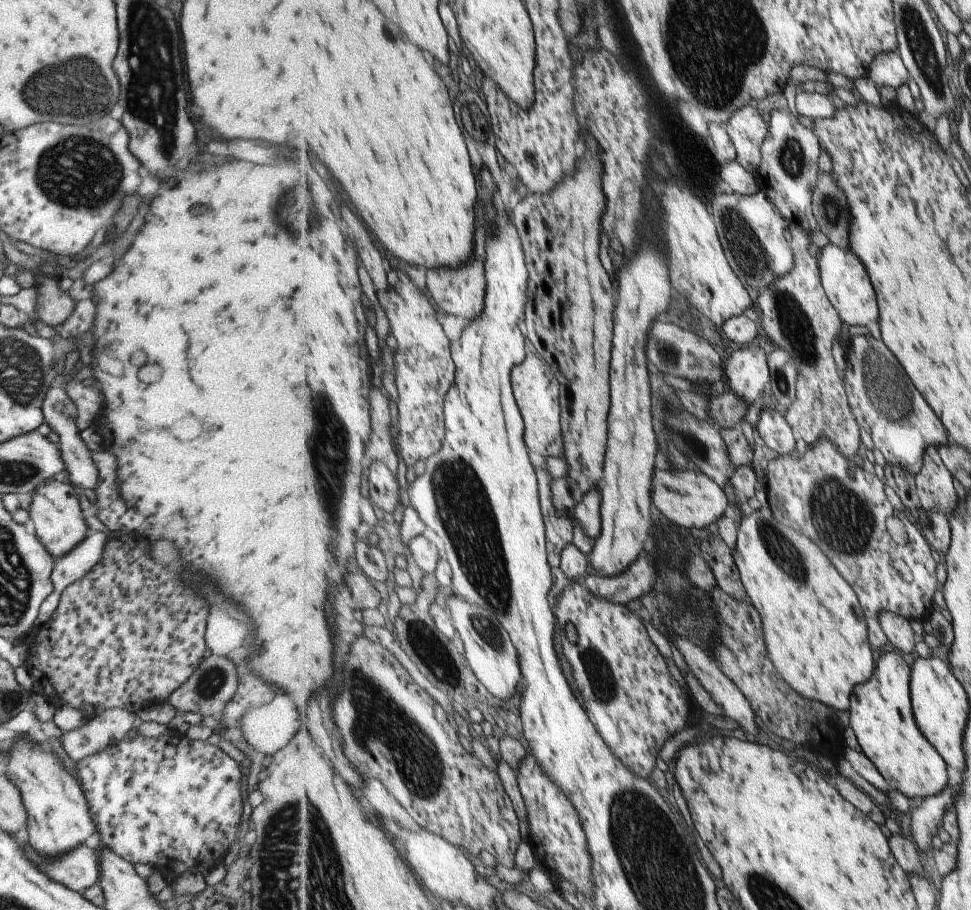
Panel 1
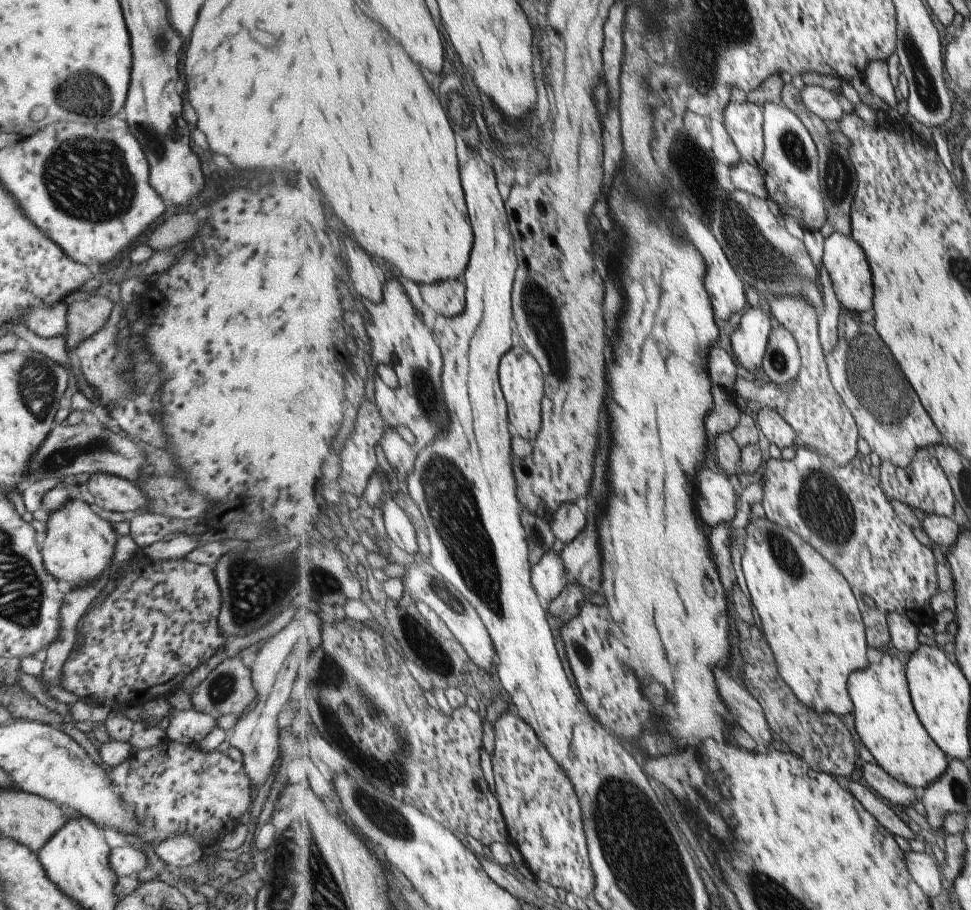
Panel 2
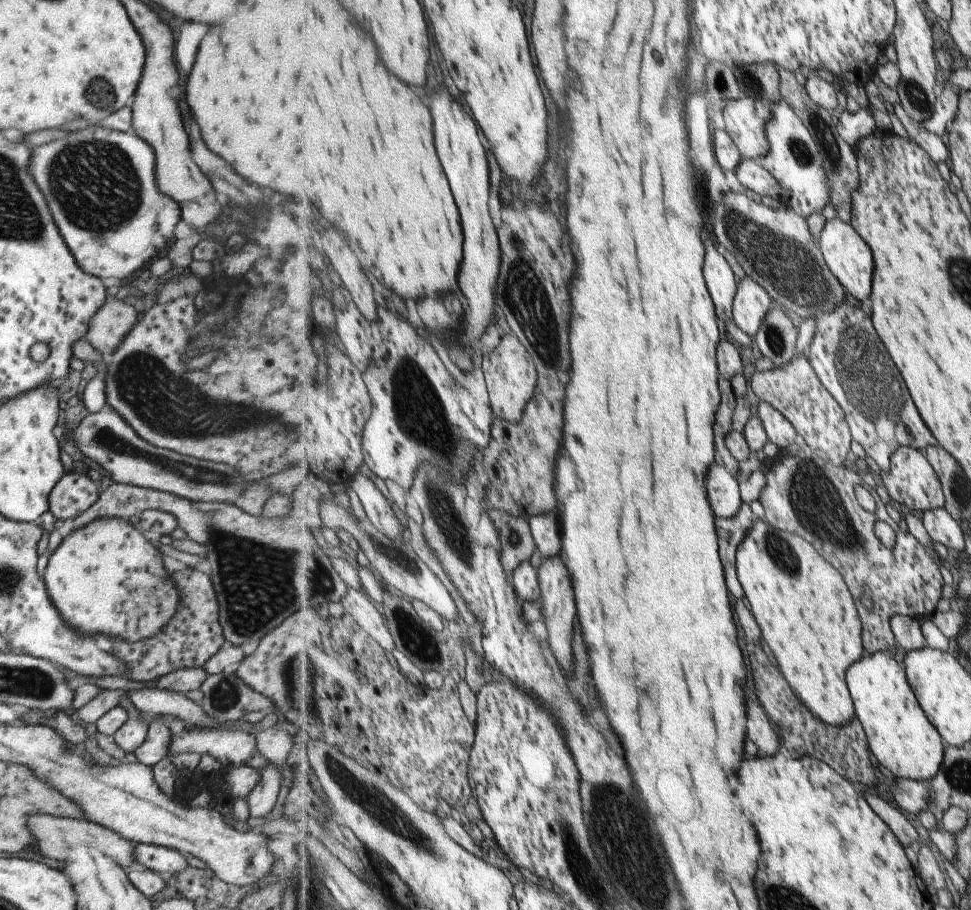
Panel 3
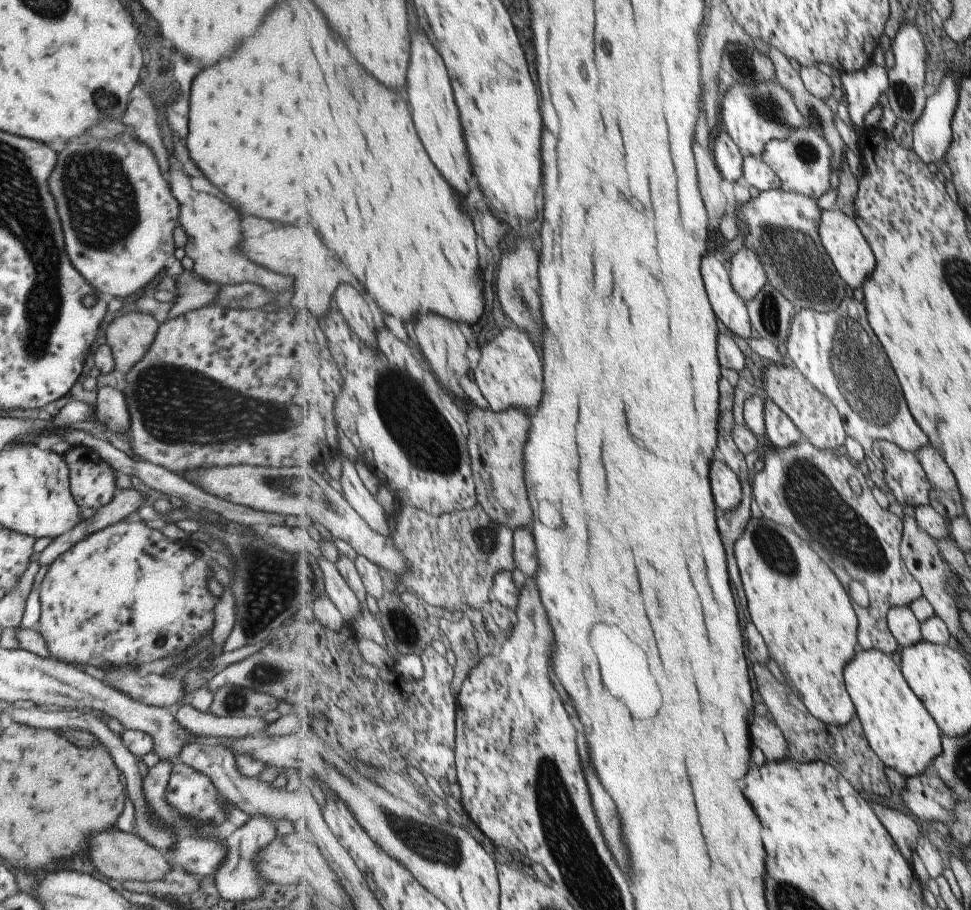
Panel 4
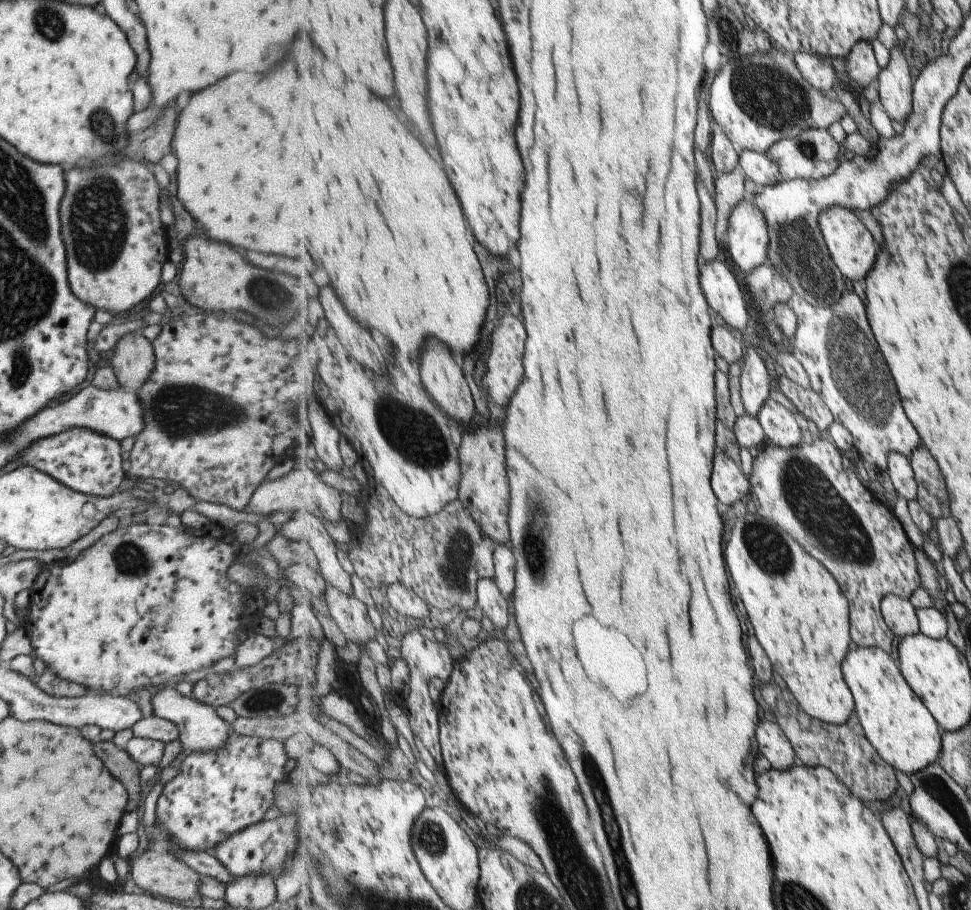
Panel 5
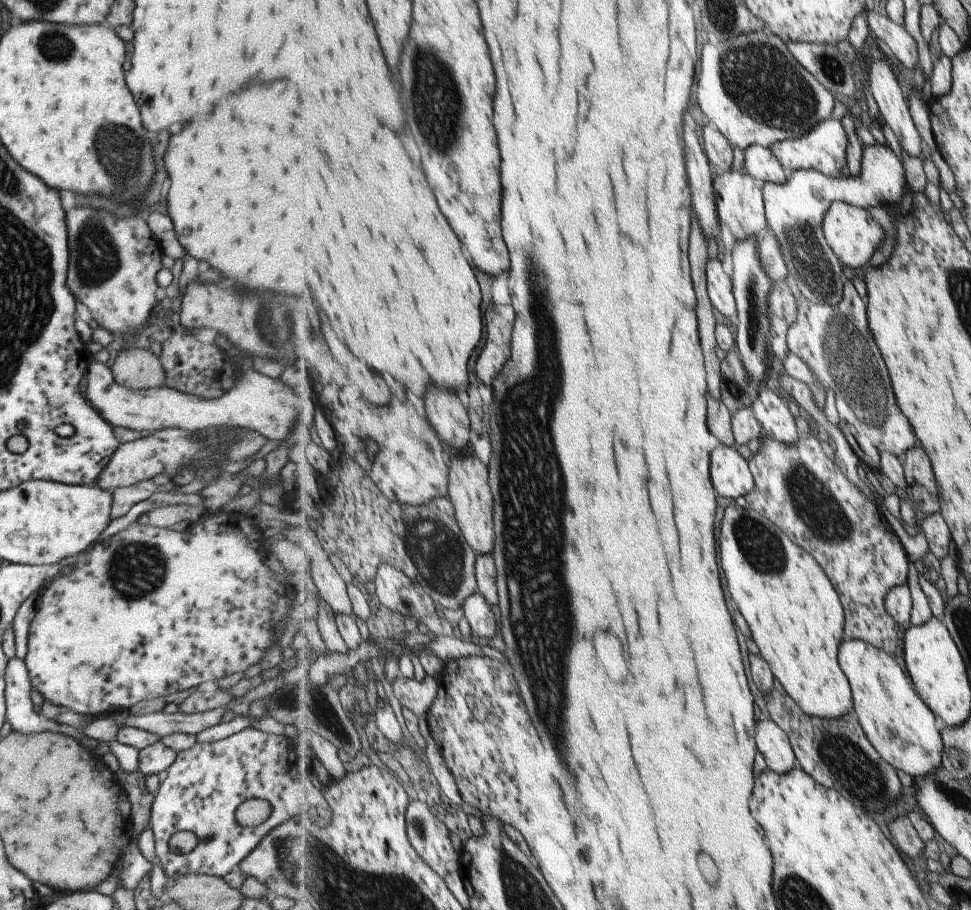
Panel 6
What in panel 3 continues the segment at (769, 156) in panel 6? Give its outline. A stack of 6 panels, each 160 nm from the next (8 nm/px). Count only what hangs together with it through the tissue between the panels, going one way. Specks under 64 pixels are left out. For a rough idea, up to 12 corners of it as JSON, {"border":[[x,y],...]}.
{"border":[[742,159],[740,183],[779,200],[781,183],[756,159]]}

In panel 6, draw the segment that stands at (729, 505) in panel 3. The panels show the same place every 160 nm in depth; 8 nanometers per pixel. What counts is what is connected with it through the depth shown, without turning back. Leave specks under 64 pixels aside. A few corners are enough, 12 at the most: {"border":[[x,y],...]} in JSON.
{"border":[[721,444],[711,460],[715,488],[746,498],[756,488],[750,464]]}

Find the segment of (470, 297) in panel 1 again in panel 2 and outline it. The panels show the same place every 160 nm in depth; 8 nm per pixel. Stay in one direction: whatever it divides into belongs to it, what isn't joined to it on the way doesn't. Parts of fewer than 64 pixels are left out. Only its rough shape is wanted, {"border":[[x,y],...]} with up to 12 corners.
{"border":[[461,280],[423,284],[425,302],[440,317],[465,312]]}

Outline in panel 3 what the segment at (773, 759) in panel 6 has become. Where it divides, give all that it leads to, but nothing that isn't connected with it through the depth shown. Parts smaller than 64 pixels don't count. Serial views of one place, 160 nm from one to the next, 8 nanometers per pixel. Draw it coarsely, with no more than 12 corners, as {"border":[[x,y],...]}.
{"border":[[755,700],[747,702],[749,738],[763,754],[779,752],[779,736]]}

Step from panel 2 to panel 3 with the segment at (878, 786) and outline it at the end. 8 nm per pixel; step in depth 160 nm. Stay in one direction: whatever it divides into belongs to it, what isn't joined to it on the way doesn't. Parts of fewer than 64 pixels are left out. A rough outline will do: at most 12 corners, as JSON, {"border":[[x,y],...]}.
{"border":[[896,778],[890,789],[905,812],[929,809],[930,790],[921,781]]}

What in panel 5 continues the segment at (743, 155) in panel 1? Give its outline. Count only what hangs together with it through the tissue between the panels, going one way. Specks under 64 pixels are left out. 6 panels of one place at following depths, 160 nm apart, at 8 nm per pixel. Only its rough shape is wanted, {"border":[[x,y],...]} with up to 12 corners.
{"border":[[784,48],[726,60],[713,118],[766,153],[846,114]]}

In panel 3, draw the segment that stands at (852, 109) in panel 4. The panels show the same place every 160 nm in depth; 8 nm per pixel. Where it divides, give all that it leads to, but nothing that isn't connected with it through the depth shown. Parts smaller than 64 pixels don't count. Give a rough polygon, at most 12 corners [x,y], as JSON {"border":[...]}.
{"border":[[867,107],[836,119],[837,132],[854,148],[878,131]]}

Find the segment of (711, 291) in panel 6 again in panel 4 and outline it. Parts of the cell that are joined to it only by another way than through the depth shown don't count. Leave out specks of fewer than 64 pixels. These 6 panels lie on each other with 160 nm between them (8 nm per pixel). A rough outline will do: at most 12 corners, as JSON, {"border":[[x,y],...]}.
{"border":[[717,256],[703,260],[715,314],[733,333],[751,338],[748,304]]}

